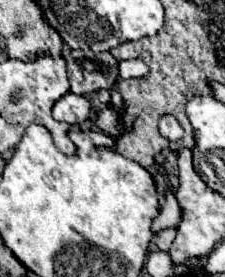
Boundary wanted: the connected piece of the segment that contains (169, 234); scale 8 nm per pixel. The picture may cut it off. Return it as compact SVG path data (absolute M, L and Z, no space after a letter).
M167 228L154 235L154 243L161 251L168 252L176 236L176 228Z

